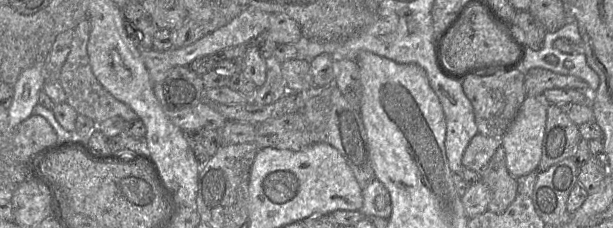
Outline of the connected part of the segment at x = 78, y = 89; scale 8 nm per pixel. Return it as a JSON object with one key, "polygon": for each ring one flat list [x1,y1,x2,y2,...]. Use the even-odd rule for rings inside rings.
{"polygon":[[83,18,74,28,70,52,58,78,64,90,67,104,69,104,77,114,92,119,96,125,112,117,121,117,126,122,137,120,139,118,137,114,129,106,115,99,95,78,87,52,89,35,89,20]]}

